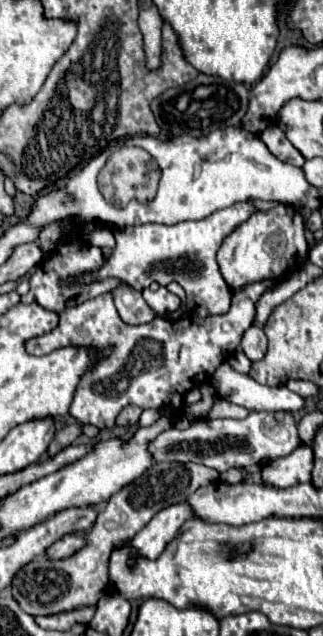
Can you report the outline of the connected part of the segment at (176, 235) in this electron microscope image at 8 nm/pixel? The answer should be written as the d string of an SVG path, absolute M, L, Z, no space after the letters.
M238 202L234 206L216 210L208 218L202 218L196 222L180 222L174 226L142 224L142 226L130 226L130 228L116 230L114 232L116 246L114 246L112 254L104 260L104 266L100 266L100 270L96 270L96 274L84 274L84 278L80 278L80 282L92 282L92 278L112 278L114 276L114 278L124 280L126 284L130 284L138 292L148 288L152 282L158 282L160 286L168 286L170 282L178 282L186 292L188 312L192 312L198 318L226 314L228 306L232 302L232 290L228 288L226 282L222 282L216 254L218 254L224 238L228 238L228 234L232 234L232 230L236 230L236 226L240 226L240 222L246 222L254 212L256 212L256 208L250 202Z

